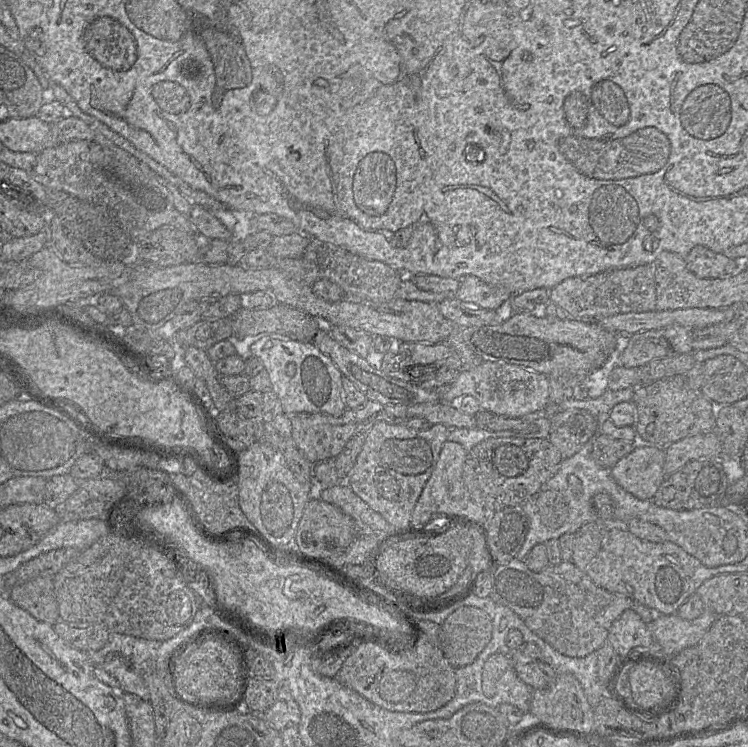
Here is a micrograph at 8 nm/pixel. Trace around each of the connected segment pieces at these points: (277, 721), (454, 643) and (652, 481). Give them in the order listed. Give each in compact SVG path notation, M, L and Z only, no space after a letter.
M279 687L273 705L263 713L254 713L277 731L287 727L298 727L300 708L287 687Z
M463 606L441 625L440 648L455 669L472 663L492 638L493 621L483 609Z
M634 440L634 449L610 473L616 483L640 500L652 500L664 479L664 448Z

